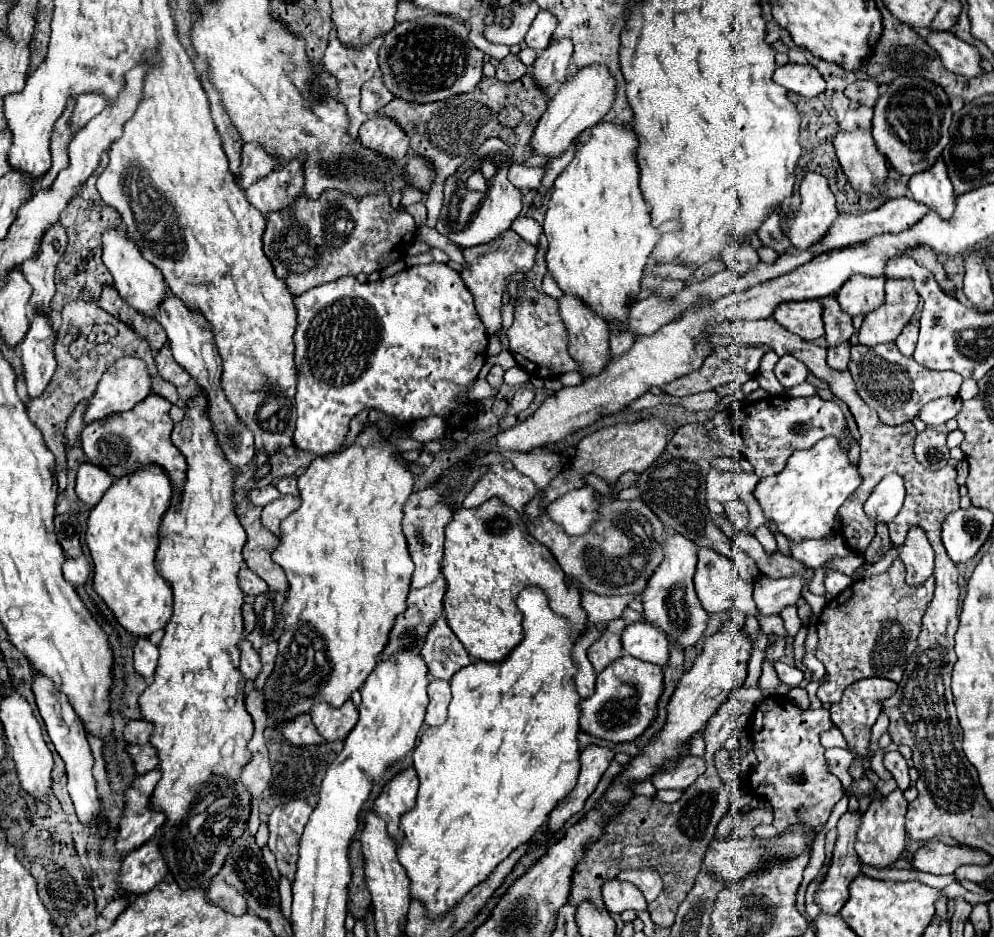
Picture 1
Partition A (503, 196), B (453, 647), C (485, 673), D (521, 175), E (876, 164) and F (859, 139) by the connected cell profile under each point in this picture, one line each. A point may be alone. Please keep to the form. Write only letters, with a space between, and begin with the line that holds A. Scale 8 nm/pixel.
A
B
C
D
E F

